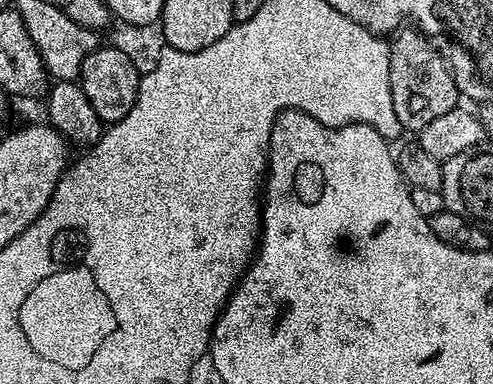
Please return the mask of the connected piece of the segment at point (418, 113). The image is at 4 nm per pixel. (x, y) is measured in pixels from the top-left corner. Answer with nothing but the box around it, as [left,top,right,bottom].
[388,25,461,133]

